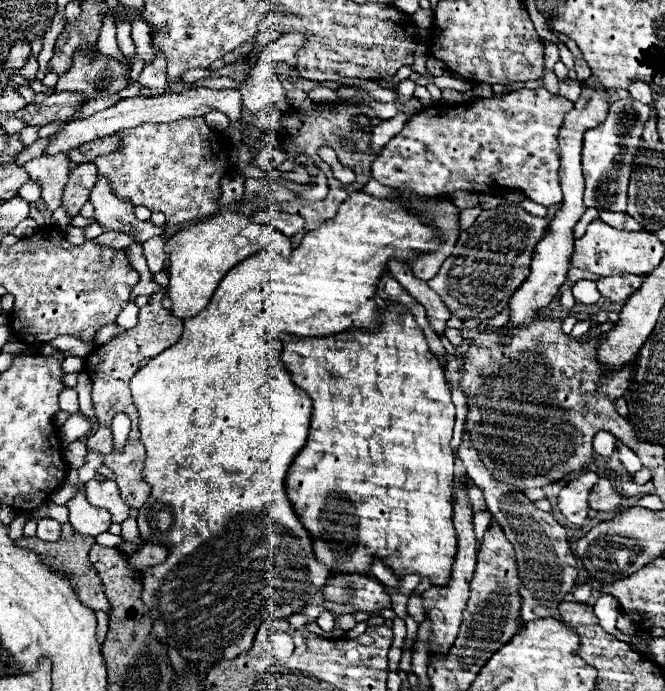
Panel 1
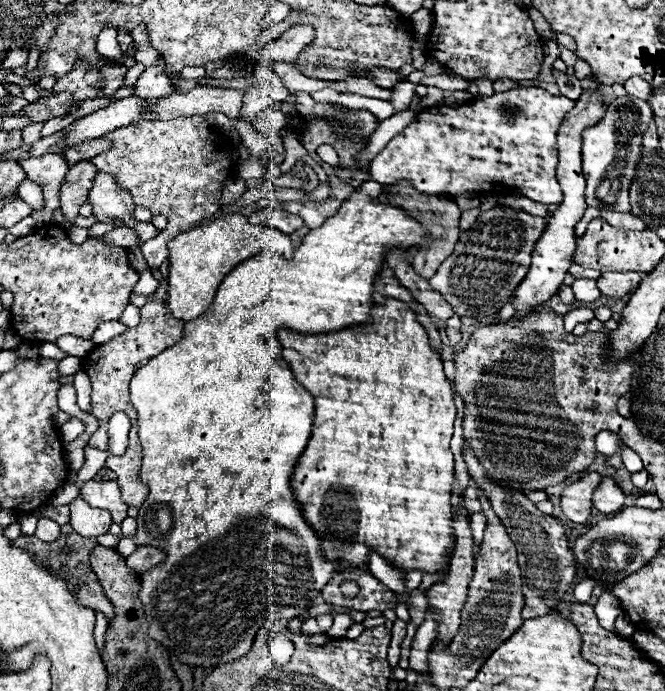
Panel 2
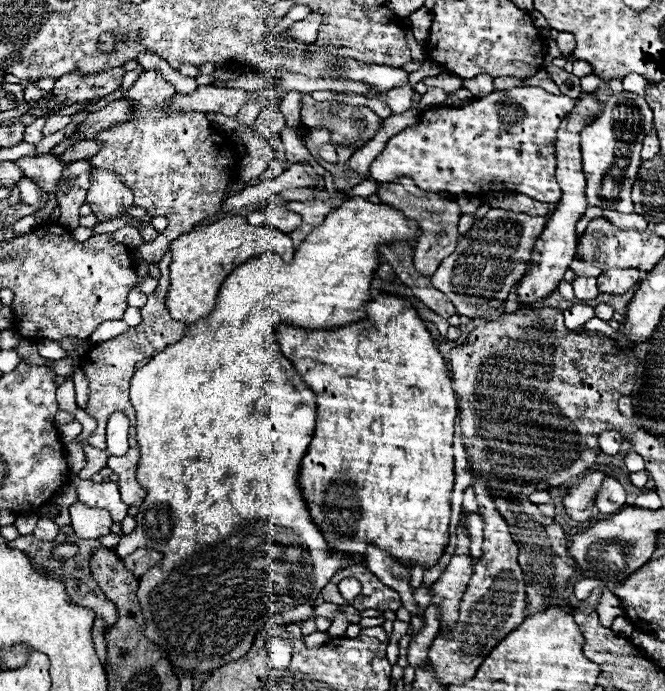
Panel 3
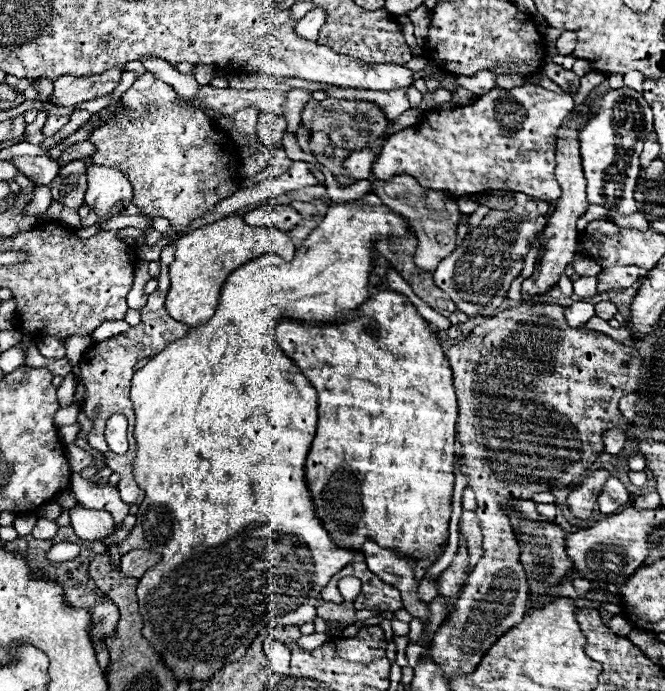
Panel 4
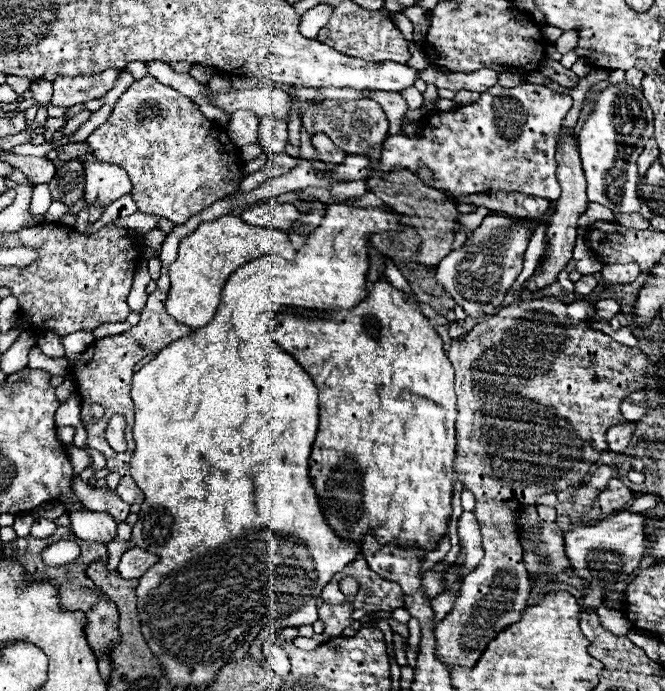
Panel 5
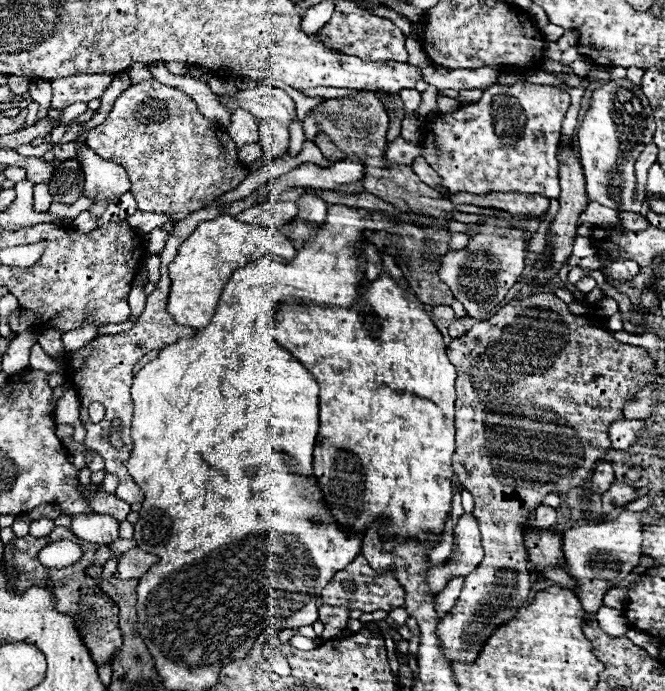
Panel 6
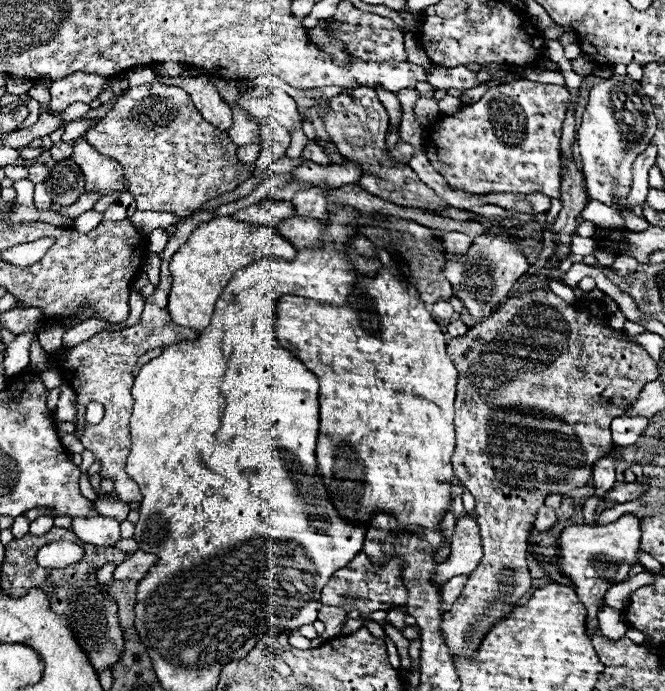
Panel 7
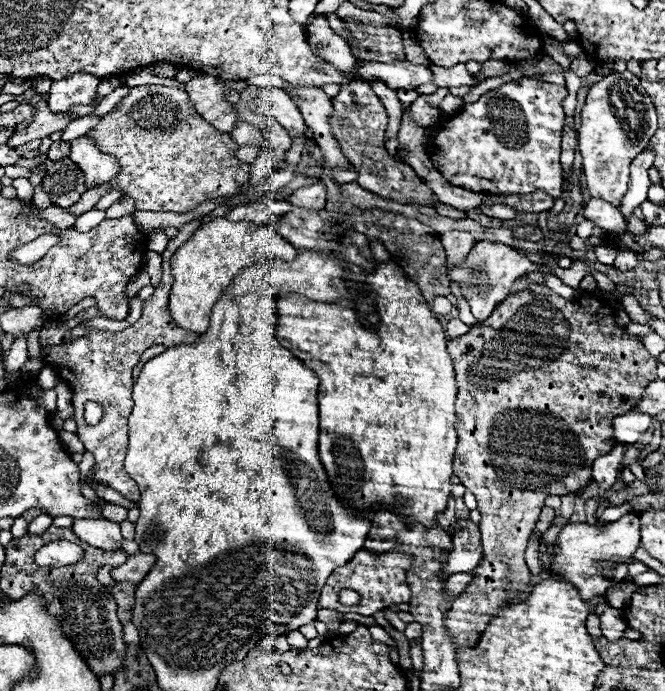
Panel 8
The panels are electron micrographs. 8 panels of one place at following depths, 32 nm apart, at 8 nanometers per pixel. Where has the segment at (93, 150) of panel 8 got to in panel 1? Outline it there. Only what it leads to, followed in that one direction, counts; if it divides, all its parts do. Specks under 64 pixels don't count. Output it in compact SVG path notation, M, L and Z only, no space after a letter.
M104 176L98 178L90 194L90 202L94 204L96 222L104 228L104 232L126 232L140 244L164 234L162 226L154 226L148 220L138 220L134 216L134 206L130 206L126 200L116 198L112 194L110 182Z

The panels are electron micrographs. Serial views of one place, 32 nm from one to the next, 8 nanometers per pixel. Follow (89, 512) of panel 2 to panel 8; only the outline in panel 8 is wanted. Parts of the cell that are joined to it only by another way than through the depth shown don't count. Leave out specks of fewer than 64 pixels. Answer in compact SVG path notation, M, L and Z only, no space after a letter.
M106 518L74 520L72 530L86 544L90 544L94 548L102 548L102 550L118 550L120 542L122 542L120 524L106 520Z

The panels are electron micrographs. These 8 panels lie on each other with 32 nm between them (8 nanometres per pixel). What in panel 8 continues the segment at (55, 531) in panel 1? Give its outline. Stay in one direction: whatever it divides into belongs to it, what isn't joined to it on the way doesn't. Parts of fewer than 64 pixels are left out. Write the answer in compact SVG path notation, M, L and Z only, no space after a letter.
M40 514L40 516L36 516L36 518L28 524L28 532L30 532L30 534L42 534L42 532L46 532L50 526L52 526L52 516Z

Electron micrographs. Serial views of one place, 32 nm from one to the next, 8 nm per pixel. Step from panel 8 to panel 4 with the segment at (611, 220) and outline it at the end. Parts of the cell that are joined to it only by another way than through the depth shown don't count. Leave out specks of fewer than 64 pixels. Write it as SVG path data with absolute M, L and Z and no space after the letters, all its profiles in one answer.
M590 204L588 210L582 214L582 218L578 220L578 232L584 232L586 230L586 224L592 222L592 220L598 220L598 218L604 218L608 220L608 210L602 208L602 206L596 206L596 204Z

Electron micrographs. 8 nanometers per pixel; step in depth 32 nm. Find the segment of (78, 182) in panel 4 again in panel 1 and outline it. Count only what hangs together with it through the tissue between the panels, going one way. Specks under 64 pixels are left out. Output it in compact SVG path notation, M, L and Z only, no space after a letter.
M80 164L72 170L68 186L64 188L62 202L70 216L76 216L80 208L90 200L90 192L96 186L98 168L96 164Z

